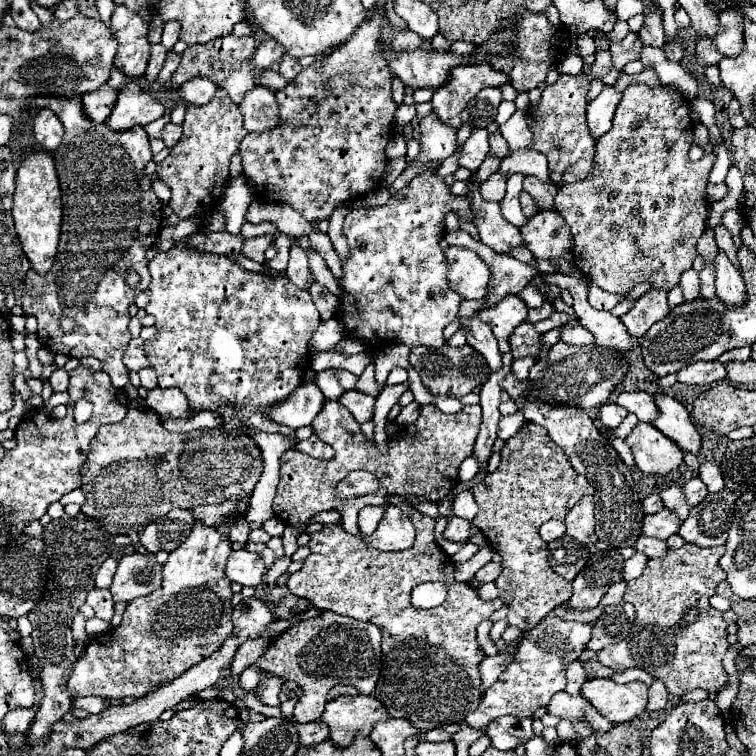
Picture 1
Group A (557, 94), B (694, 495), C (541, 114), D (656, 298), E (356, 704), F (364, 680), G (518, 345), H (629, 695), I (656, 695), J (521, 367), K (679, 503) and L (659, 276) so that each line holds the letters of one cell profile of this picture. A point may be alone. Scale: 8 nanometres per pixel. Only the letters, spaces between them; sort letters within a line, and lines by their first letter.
A C
B
D
E
F
G
H
I
J
K
L

